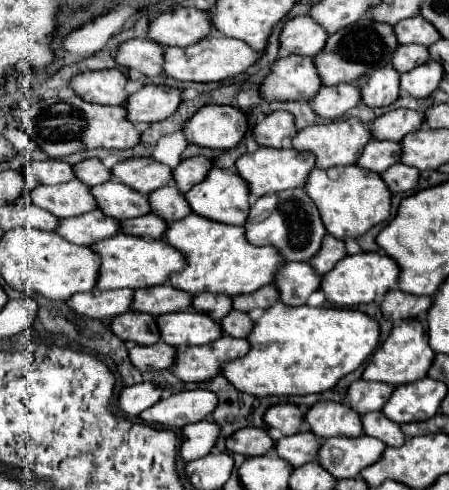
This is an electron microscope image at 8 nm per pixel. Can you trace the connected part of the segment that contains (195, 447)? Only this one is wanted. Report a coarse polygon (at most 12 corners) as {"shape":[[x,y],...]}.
{"shape":[[204,419],[182,429],[180,455],[194,461],[210,453],[218,423]]}

